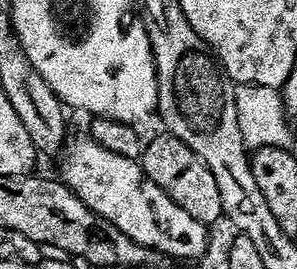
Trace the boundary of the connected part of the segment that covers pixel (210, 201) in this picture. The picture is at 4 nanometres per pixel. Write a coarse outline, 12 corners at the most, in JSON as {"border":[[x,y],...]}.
{"border":[[168,133],[145,143],[145,176],[206,225],[225,213],[211,169]]}

